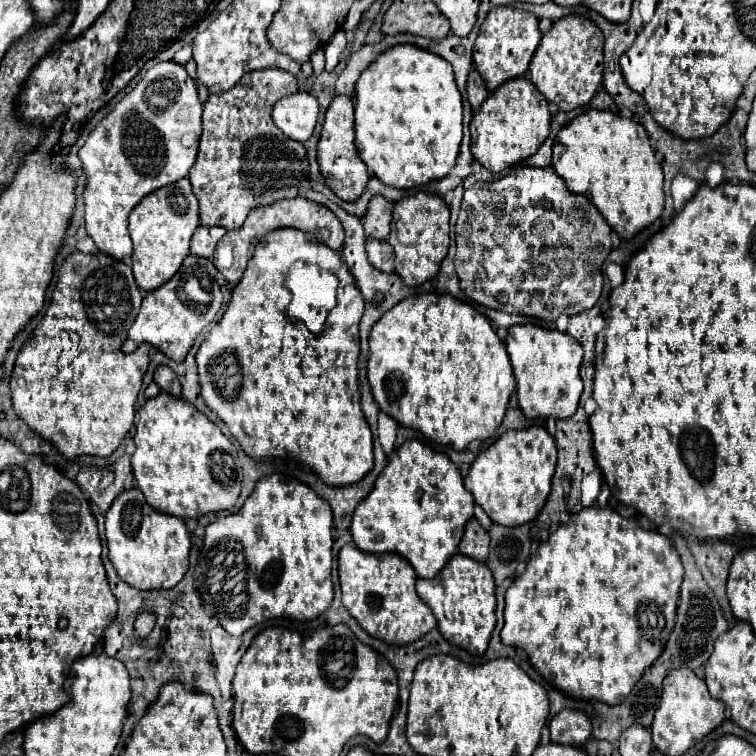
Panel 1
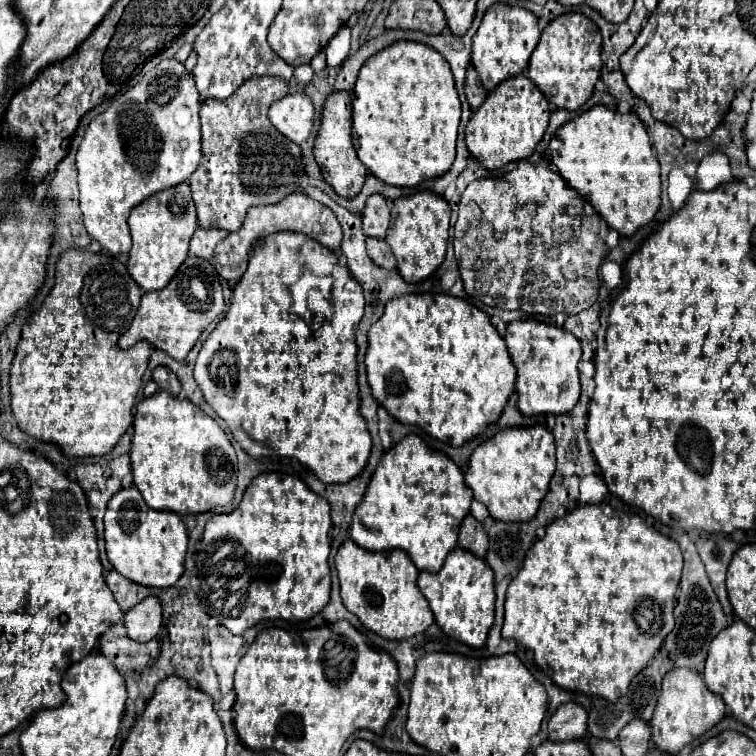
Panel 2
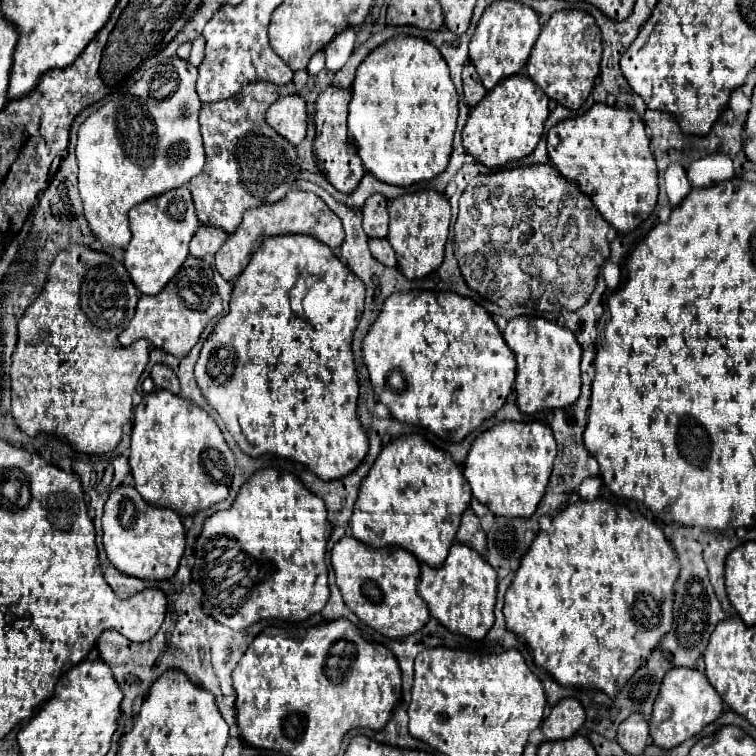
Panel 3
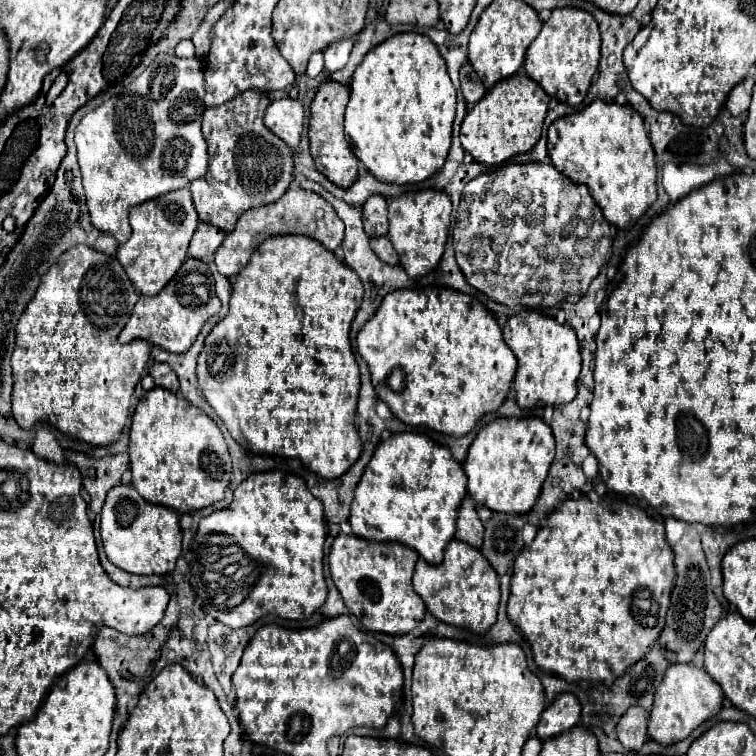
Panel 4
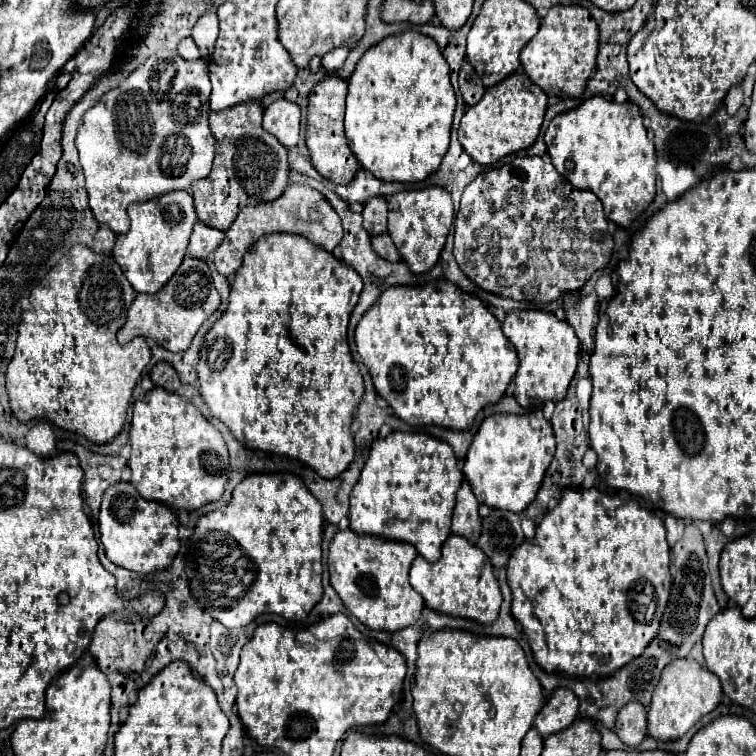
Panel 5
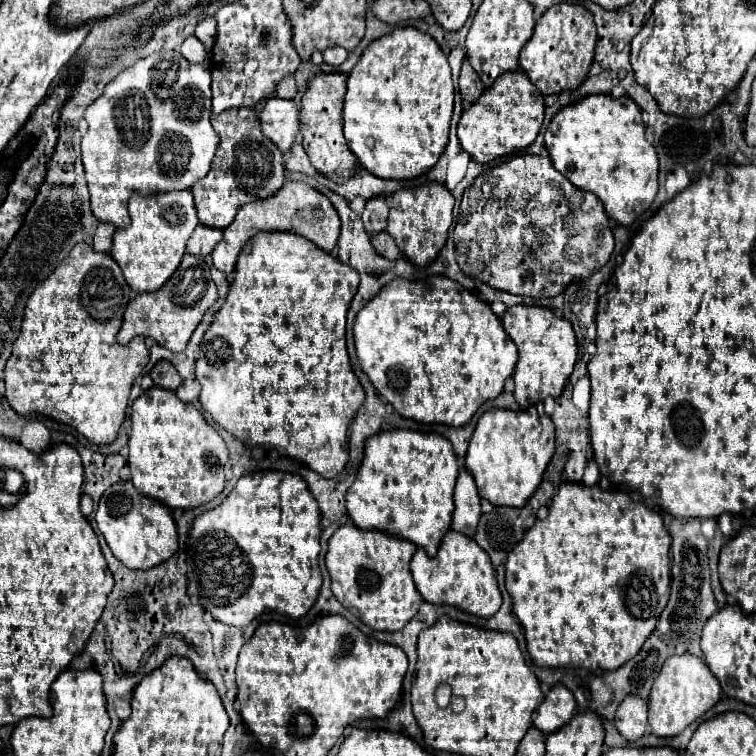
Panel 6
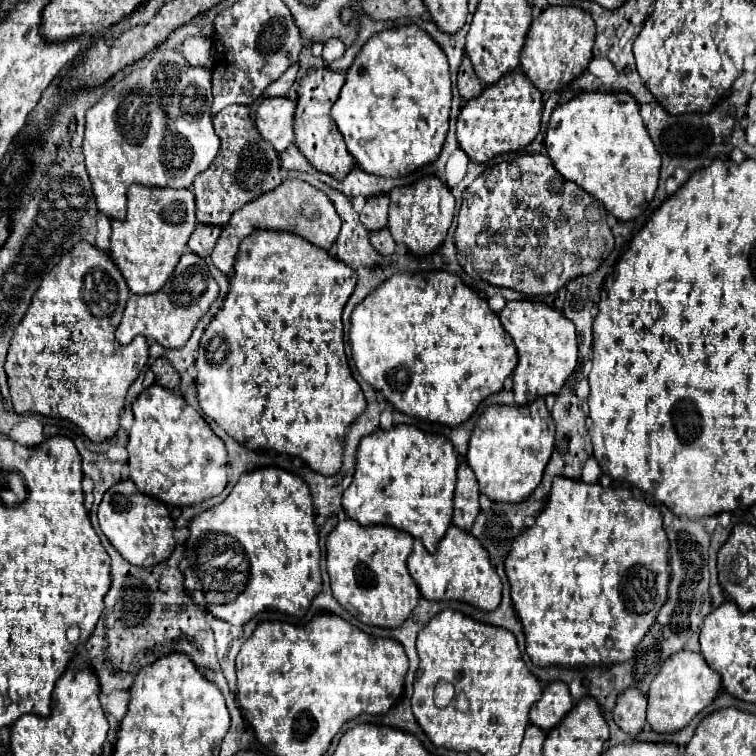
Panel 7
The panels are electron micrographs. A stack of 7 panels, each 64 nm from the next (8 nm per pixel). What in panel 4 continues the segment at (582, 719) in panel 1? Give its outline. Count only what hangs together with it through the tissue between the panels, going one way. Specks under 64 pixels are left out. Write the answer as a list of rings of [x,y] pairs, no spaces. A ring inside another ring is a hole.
[[[570,692],[558,694],[556,700],[542,712],[540,724],[536,726],[540,740],[558,736],[558,734],[574,728],[580,720],[580,710],[582,710],[582,706],[574,694],[570,694]]]

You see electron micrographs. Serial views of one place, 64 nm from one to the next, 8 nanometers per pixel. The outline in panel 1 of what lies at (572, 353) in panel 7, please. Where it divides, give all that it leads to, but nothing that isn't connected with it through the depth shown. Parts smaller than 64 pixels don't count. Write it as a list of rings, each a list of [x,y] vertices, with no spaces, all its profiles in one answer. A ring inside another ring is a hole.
[[[518,324],[508,328],[506,350],[516,376],[518,404],[526,418],[548,418],[548,416],[570,418],[576,412],[578,400],[582,394],[582,380],[578,374],[580,362],[582,362],[582,346],[576,340],[572,340],[572,336],[568,336],[566,332],[550,330],[550,328],[540,328],[536,324]]]

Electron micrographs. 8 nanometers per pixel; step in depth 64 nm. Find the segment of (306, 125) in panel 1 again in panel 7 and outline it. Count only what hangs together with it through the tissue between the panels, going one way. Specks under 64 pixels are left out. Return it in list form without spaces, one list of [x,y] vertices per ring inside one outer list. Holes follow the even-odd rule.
[[[264,98],[256,110],[256,128],[276,152],[286,150],[292,140],[292,118],[296,104],[288,98]]]

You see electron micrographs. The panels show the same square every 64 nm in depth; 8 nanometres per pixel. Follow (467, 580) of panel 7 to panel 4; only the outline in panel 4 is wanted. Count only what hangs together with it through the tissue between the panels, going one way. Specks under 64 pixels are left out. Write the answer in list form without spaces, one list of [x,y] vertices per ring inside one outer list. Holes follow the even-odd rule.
[[[452,540],[444,550],[442,564],[428,564],[418,558],[414,576],[414,590],[426,602],[426,610],[432,612],[438,620],[446,620],[454,626],[466,626],[474,632],[486,632],[496,622],[498,602],[500,602],[500,582],[494,568],[484,560],[482,552],[460,542]]]

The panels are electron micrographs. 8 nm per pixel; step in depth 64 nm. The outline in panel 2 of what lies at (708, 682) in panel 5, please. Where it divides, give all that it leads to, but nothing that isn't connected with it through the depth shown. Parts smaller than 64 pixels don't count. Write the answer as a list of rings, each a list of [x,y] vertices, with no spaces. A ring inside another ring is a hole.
[[[674,668],[662,680],[662,694],[656,702],[654,716],[650,720],[652,740],[656,748],[668,754],[678,754],[686,744],[702,736],[716,722],[720,722],[724,714],[726,714],[724,700],[720,700],[720,696],[714,696],[714,692],[708,692],[708,686],[704,684],[704,678],[698,672],[692,672],[688,668]]]

